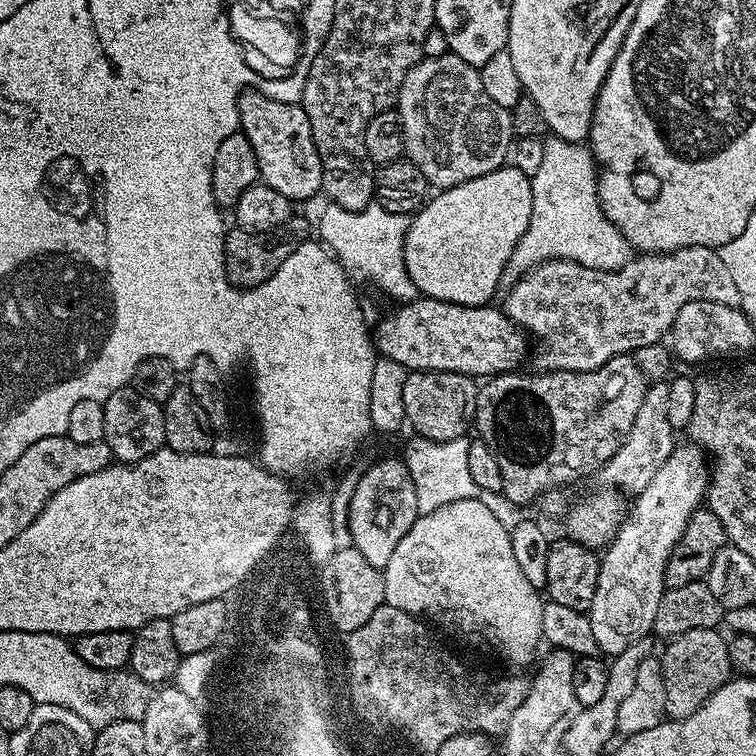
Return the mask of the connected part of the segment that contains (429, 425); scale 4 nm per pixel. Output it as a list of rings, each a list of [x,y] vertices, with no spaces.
[[[408,372],[402,391],[406,422],[422,438],[444,442],[467,435],[476,414],[478,384],[457,372]]]

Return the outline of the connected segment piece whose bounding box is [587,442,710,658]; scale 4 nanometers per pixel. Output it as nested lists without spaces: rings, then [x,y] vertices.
[[[687,443],[672,449],[650,486],[638,493],[633,504],[631,501],[630,515],[600,556],[598,590],[594,590],[594,602],[588,607],[587,615],[594,640],[605,657],[622,654],[626,646],[652,632],[658,602],[662,602],[666,591],[664,571],[668,559],[680,543],[688,519],[705,503],[710,464],[703,448]]]

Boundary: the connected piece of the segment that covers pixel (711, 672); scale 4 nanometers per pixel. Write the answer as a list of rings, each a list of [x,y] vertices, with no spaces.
[[[716,628],[686,630],[686,634],[671,637],[659,657],[666,686],[666,716],[669,720],[685,720],[714,695],[727,680],[733,679],[728,640],[719,636]]]

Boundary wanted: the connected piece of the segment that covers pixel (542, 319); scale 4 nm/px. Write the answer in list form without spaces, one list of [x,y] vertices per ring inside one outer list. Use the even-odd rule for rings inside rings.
[[[702,246],[679,248],[673,252],[663,254],[640,254],[630,262],[626,262],[626,266],[622,266],[618,270],[594,270],[590,266],[582,266],[573,260],[543,260],[541,264],[525,272],[511,287],[512,289],[509,290],[508,297],[505,298],[504,304],[502,303],[502,311],[519,328],[524,329],[525,333],[535,343],[536,340],[540,343],[540,349],[536,352],[536,364],[540,372],[589,372],[606,362],[610,362],[610,358],[615,356],[635,354],[638,346],[650,346],[651,344],[661,343],[671,333],[676,323],[678,310],[682,310],[682,306],[686,306],[686,302],[691,300],[718,302],[722,306],[730,306],[731,308],[740,308],[742,304],[740,302],[742,300],[742,293],[738,290],[738,285],[734,283],[730,270],[726,270],[726,262],[722,262],[719,251],[715,248],[703,248]]]

